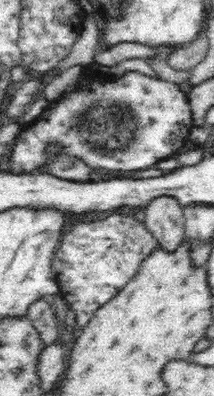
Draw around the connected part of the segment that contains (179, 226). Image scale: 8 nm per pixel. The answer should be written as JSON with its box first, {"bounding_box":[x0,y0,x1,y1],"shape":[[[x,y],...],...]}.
{"bounding_box":[143,196,185,252],"shape":[[[163,196],[155,198],[143,210],[144,224],[157,239],[160,248],[176,252],[185,242],[185,215],[179,202],[173,197]]]}

